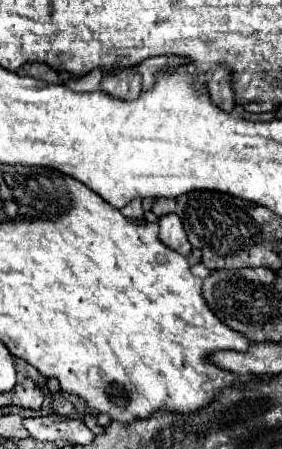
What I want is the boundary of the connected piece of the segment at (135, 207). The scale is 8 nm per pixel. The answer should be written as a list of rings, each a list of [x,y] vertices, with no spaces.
[[[134,198],[128,206],[124,206],[122,210],[120,210],[126,218],[144,218],[144,210],[142,210],[142,200],[140,198]]]

